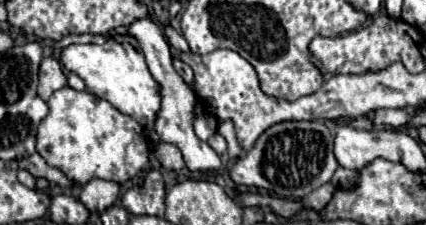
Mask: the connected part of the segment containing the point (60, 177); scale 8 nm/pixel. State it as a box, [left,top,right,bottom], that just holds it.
[19,153,73,187]

